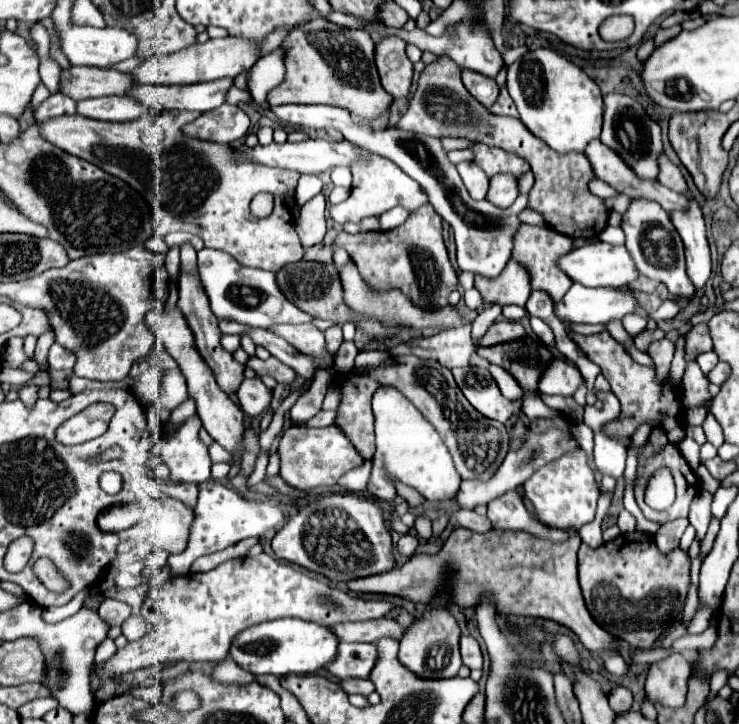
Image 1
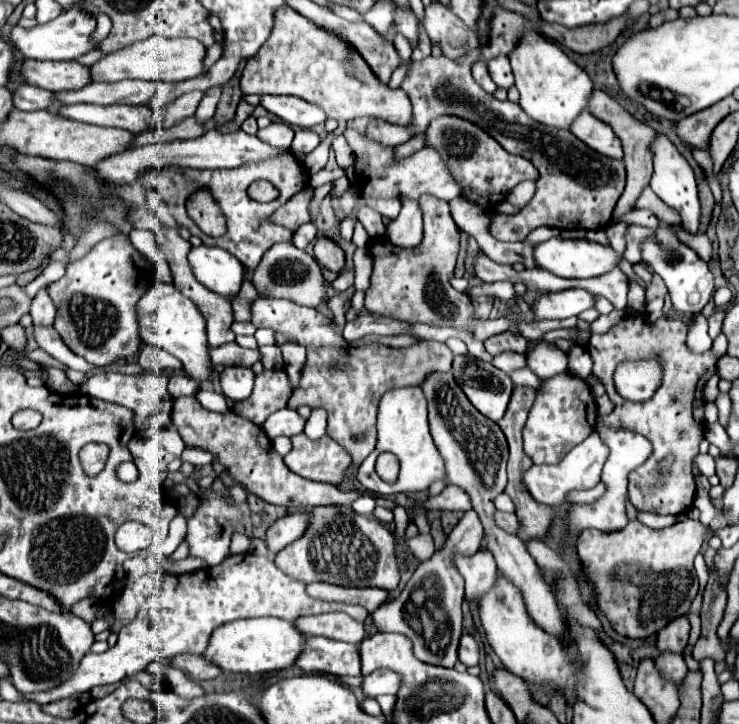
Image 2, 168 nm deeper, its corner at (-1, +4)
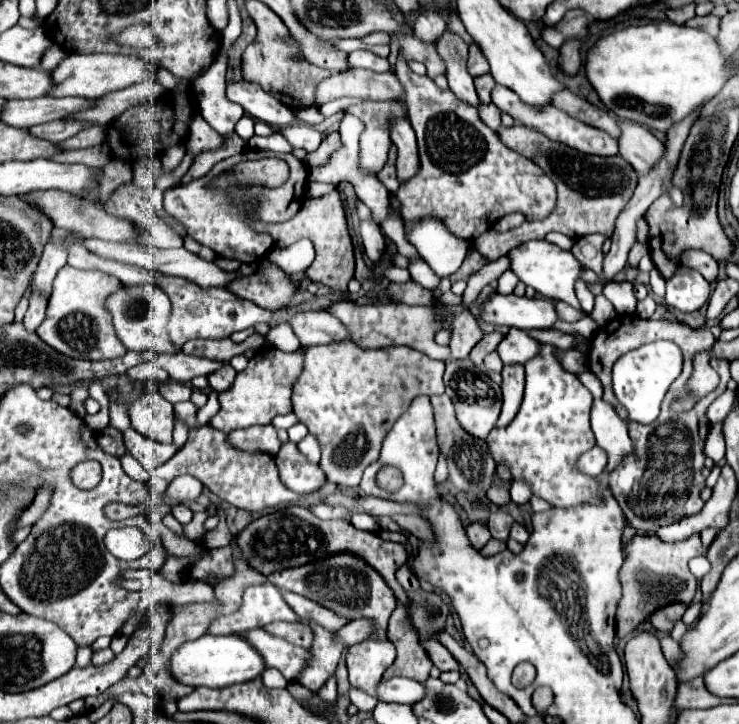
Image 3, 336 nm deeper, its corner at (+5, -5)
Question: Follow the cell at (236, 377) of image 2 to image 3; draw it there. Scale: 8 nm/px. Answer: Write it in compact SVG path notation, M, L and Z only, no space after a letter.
M225 363L225 367L221 367L221 371L213 371L213 375L207 375L207 381L213 389L217 389L221 393L233 385L235 375L237 375L237 371L229 363Z

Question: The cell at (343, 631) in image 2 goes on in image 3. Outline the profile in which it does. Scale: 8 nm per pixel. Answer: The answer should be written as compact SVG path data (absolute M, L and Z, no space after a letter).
M269 623L269 627L263 629L297 647L309 647L313 641L313 631L305 623Z

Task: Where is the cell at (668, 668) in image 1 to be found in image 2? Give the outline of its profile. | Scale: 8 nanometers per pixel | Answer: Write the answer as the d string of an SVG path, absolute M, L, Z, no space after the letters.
M687 616L675 618L669 626L665 626L663 630L659 630L657 634L657 648L659 652L675 652L675 654L683 654L685 646L689 640L689 620Z

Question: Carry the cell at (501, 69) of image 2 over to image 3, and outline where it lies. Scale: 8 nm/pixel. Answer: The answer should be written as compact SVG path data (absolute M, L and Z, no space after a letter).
M503 85L493 87L491 99L501 111L509 113L517 123L521 123L521 125L525 125L529 129L535 129L535 131L547 135L553 141L561 141L561 143L565 143L565 145L569 145L569 147L573 147L577 151L583 151L583 153L593 153L593 155L603 155L603 157L617 155L617 141L611 139L605 131L593 129L593 127L589 127L585 123L579 123L577 119L571 119L567 113L563 113L561 109L557 109L553 105L545 107L545 111L533 111L533 107L525 107L525 103L521 103L521 99L517 99L517 95L511 89L503 87Z

